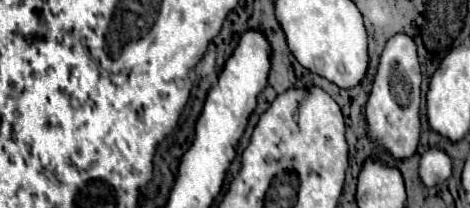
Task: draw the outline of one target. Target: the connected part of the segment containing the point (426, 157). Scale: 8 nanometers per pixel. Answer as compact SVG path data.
M437 146L429 148L421 156L419 174L425 186L435 186L435 184L445 182L451 176L451 156Z

